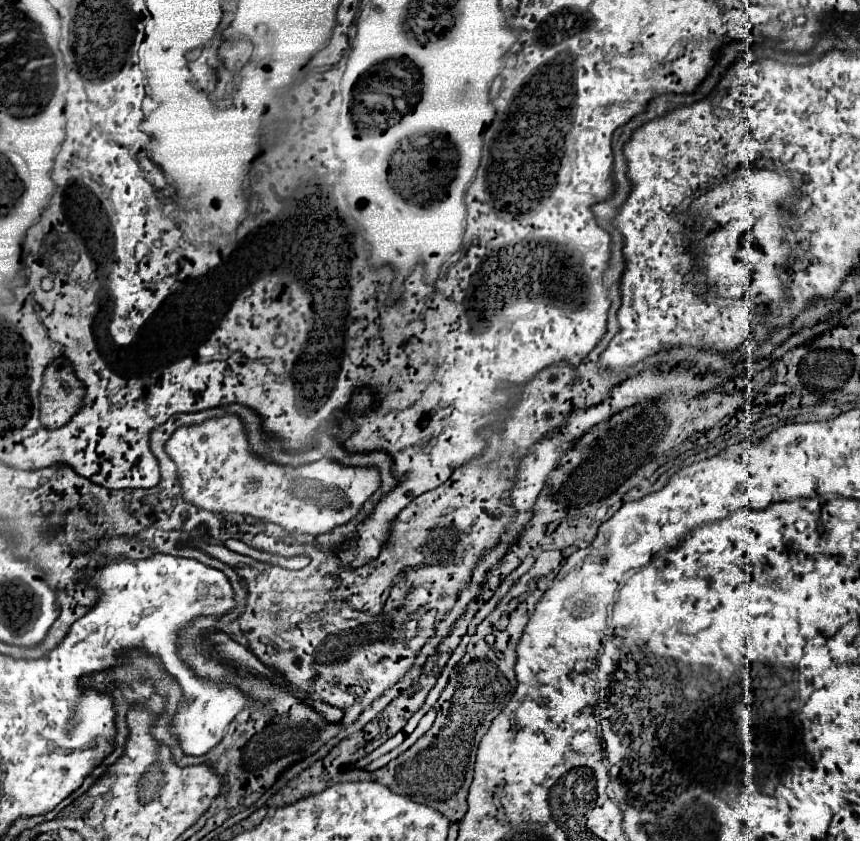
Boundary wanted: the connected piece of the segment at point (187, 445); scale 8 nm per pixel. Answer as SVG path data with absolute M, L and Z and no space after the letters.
M235 415L181 427L167 441L165 449L177 465L185 501L213 513L247 513L277 523L287 531L329 533L355 517L379 487L375 467L343 467L329 459L297 469L265 463L249 451L245 427Z

